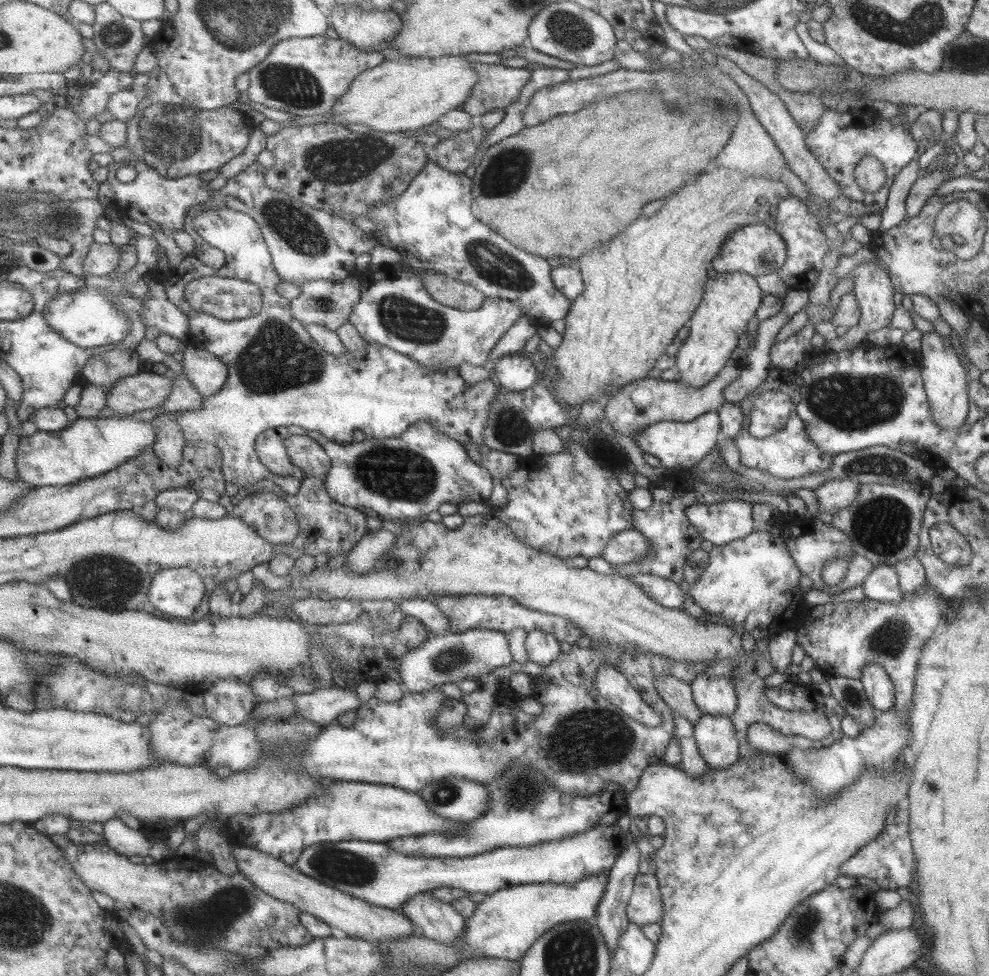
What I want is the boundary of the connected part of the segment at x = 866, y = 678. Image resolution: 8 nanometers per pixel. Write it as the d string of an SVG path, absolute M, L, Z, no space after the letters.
M870 663L862 671L862 684L866 697L876 710L887 711L895 704L895 690L892 679L888 678L882 665Z

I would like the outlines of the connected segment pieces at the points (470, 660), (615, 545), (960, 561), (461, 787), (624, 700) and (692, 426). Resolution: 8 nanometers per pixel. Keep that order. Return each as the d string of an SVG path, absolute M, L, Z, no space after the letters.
M475 628L466 632L432 633L426 643L408 652L402 659L401 674L410 692L440 689L441 684L466 679L484 679L496 668L510 666L514 662L510 636L499 630Z
M632 528L612 536L608 546L604 547L602 558L614 566L628 565L642 559L650 549L652 548L648 538L642 532Z
M940 522L930 529L931 548L946 564L965 566L972 557L972 550L966 537L954 526Z
M452 776L426 786L421 796L444 819L472 822L488 813L491 797L484 784Z
M612 666L599 668L595 675L595 686L600 695L608 697L612 704L616 704L620 710L632 717L632 720L638 720L654 728L662 724L662 717L648 706L618 668Z
M710 411L691 420L691 422L663 421L650 424L638 435L633 435L632 438L642 449L642 452L659 458L662 466L668 470L670 468L696 466L718 445L721 435L718 411Z

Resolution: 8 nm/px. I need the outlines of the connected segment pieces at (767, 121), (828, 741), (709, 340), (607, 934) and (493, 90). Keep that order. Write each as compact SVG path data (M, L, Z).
M723 56L717 57L716 64L720 66L720 69L725 74L728 74L736 84L744 91L744 94L748 97L751 109L754 111L756 118L764 125L764 128L768 131L768 134L775 140L776 146L781 150L789 168L802 179L802 182L806 184L810 192L814 196L818 196L828 202L832 198L838 198L840 196L840 187L838 183L832 179L832 177L826 172L826 169L818 162L808 149L808 145L805 143L805 134L802 133L800 127L784 105L784 101L780 100L779 96L773 94L766 86L760 81L754 79L752 76L746 74L735 62L725 58Z
M828 714L828 720L832 724L832 733L828 737L820 740L808 739L804 736L784 736L776 730L772 730L770 726L764 722L756 722L748 728L748 741L758 752L764 752L770 755L788 754L792 747L800 747L800 749L819 749L830 746L832 743L840 740L843 735L841 728L842 716L836 714Z
M746 272L718 273L716 278L706 280L703 300L695 310L689 321L690 333L688 339L682 343L680 351L676 354L676 367L680 375L679 382L684 382L692 388L702 388L716 377L731 359L733 351L737 348L739 338L747 331L748 321L756 314L765 293L759 288L756 277Z
M638 840L630 844L622 854L619 855L614 867L612 867L610 873L608 873L608 885L606 890L604 890L601 904L593 920L598 925L600 933L604 935L604 941L606 941L606 945L608 945L612 957L614 957L614 951L616 951L616 947L618 947L620 935L624 934L624 931L630 923L629 917L627 916L627 908L635 888L635 878L636 875L639 874L638 866L641 859L644 859L644 857L641 855Z
M474 62L474 67L480 73L480 82L476 84L471 98L466 100L460 108L477 117L488 114L492 110L498 110L498 108L507 110L523 96L524 90L530 84L532 76L534 76L534 67L512 68L501 64L484 64L482 62Z

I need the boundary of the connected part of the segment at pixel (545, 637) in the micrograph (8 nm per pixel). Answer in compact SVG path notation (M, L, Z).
M534 630L528 634L526 648L530 659L544 667L550 666L562 656L562 641L555 634Z

